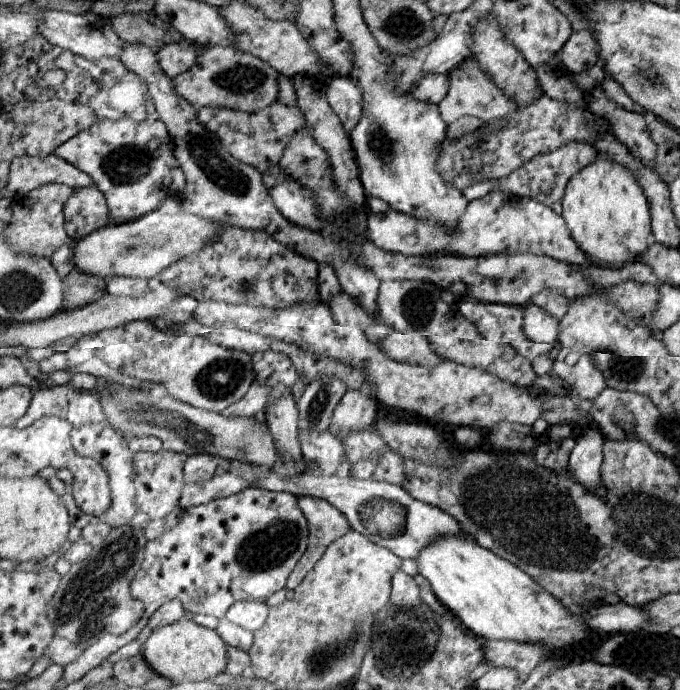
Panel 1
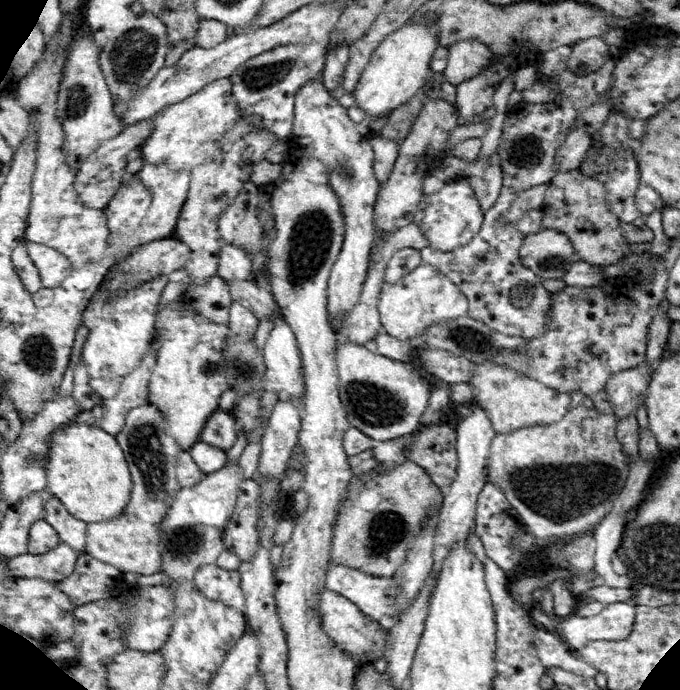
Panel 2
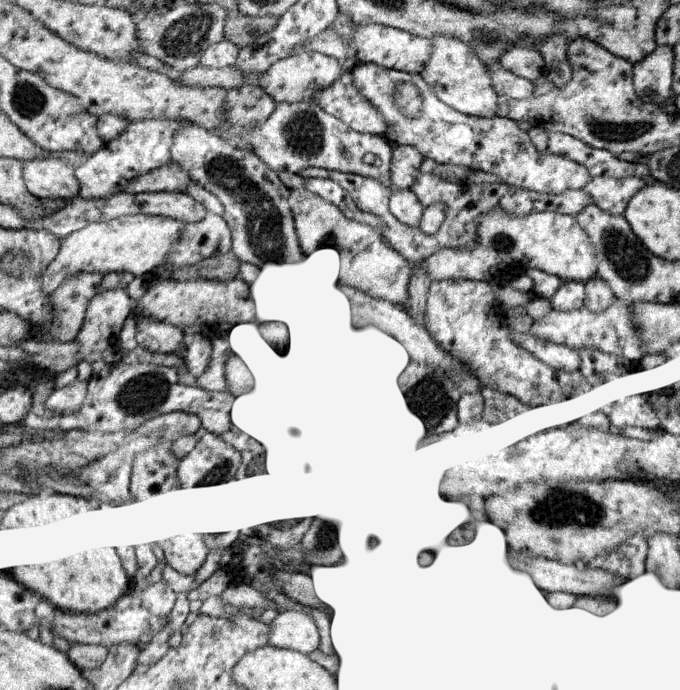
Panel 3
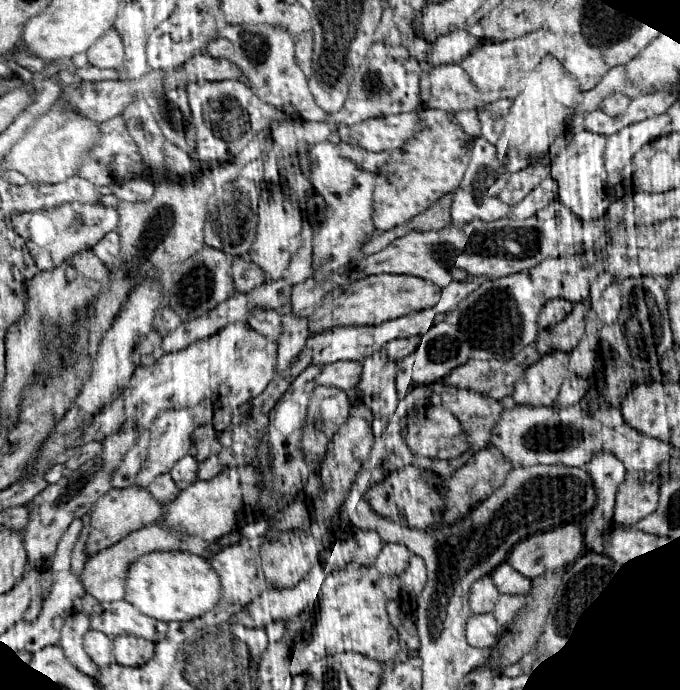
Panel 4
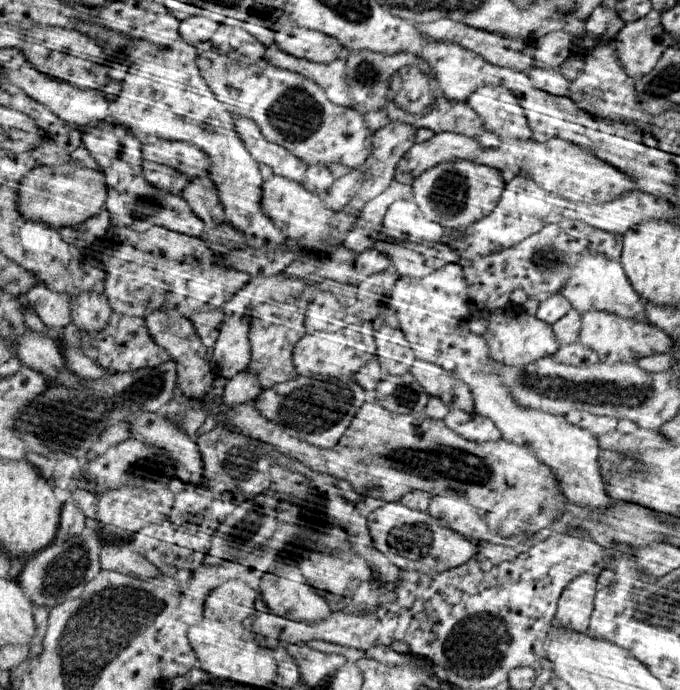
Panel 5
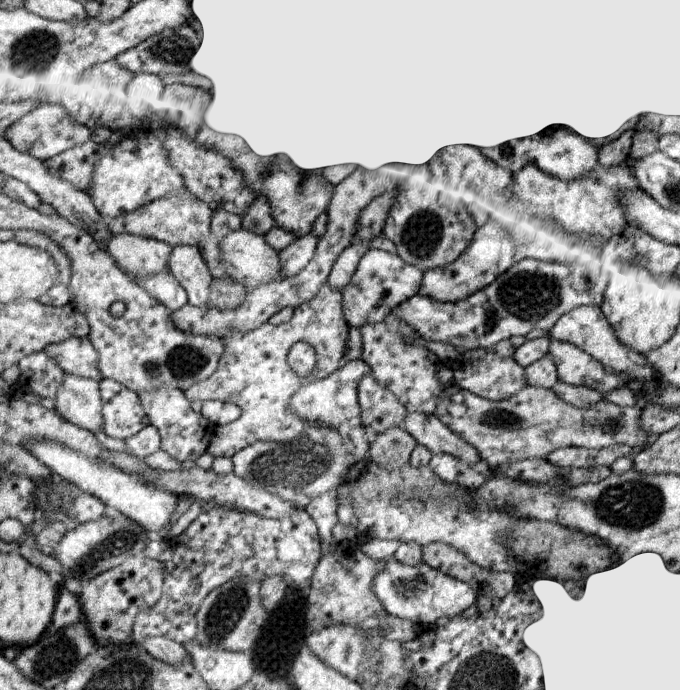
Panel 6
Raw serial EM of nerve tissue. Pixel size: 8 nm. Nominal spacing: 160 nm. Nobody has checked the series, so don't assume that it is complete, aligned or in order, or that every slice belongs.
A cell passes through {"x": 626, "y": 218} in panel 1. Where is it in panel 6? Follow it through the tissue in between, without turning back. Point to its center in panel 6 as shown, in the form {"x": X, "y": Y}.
{"x": 642, "y": 305}

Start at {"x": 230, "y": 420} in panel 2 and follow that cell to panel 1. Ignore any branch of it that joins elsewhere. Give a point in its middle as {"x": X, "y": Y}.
{"x": 503, "y": 326}

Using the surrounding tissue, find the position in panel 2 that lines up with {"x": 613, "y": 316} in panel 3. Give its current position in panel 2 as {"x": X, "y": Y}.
{"x": 203, "y": 504}

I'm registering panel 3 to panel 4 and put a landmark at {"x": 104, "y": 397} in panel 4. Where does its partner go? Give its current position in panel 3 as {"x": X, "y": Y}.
{"x": 569, "y": 451}

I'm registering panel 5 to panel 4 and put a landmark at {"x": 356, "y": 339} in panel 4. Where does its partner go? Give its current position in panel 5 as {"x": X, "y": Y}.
{"x": 361, "y": 216}

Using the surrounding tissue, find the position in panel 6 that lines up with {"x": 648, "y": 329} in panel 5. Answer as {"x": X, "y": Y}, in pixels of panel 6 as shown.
{"x": 630, "y": 359}

